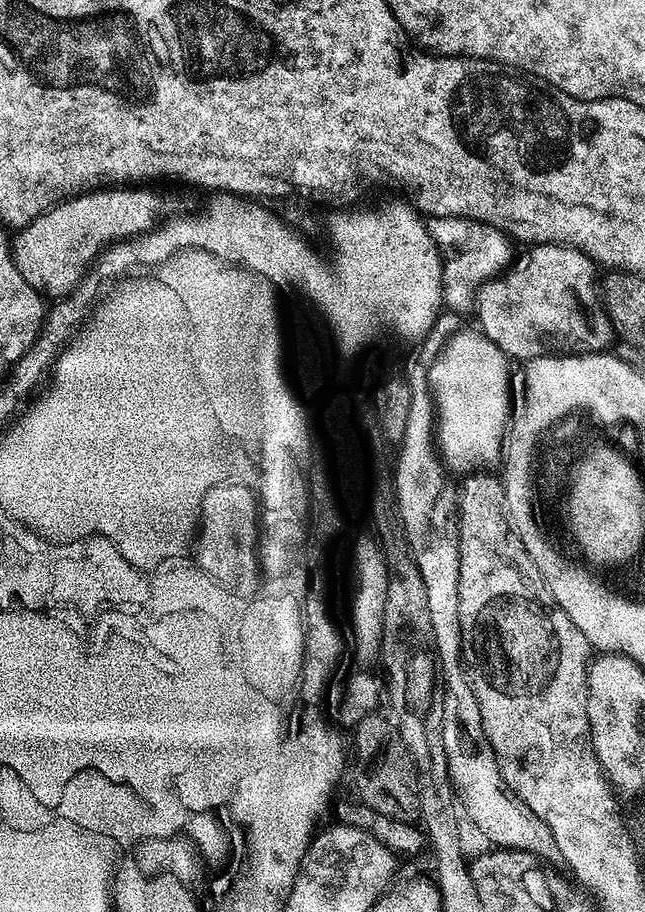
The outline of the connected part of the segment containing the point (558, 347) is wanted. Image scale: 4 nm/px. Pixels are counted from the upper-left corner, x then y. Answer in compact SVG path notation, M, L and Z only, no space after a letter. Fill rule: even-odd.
M533 244L527 250L515 257L514 263L499 278L491 279L481 285L474 303L474 316L477 316L478 327L481 332L490 338L490 342L497 344L504 355L513 361L525 362L527 360L538 359L539 356L549 354L600 354L605 351L604 348L611 340L614 340L614 329L612 319L608 317L608 310L604 306L601 289L598 287L598 276L596 280L597 265L587 259L584 252L578 251L577 248L570 248L567 244Z

